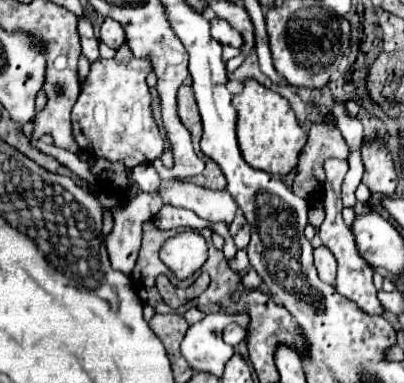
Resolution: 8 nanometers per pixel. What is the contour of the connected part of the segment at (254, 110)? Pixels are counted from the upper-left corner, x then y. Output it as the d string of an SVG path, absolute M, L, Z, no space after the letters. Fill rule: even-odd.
M254 79L244 81L242 93L232 99L238 111L238 143L244 161L254 167L268 171L272 175L286 175L298 163L298 153L306 143L306 133L298 125L290 103L276 91L260 85Z

